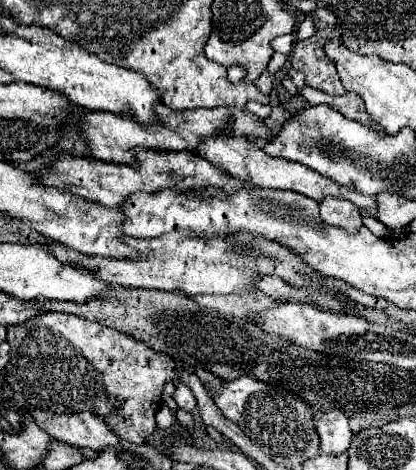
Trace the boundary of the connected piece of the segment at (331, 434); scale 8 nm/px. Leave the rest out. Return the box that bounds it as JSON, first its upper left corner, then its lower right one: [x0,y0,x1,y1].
[316,410,352,454]

